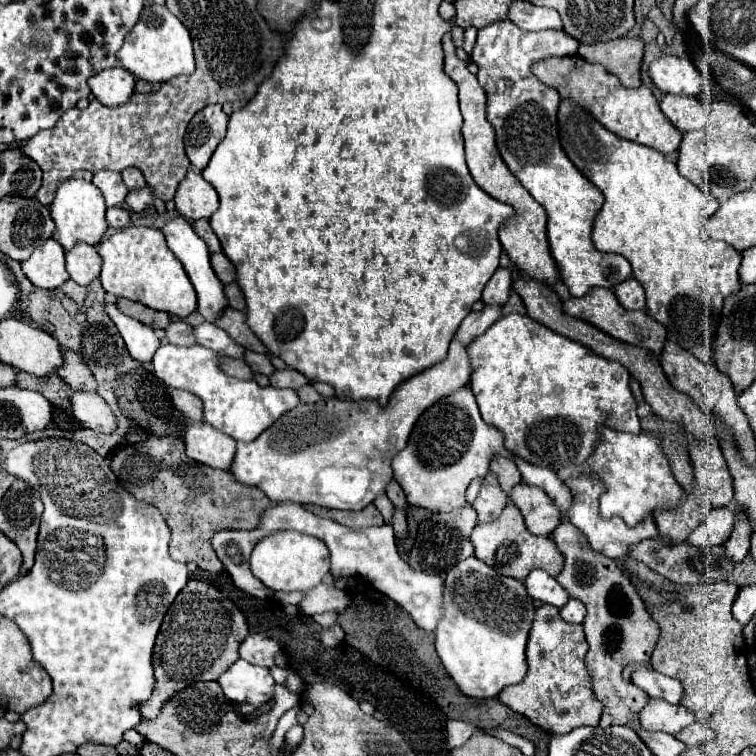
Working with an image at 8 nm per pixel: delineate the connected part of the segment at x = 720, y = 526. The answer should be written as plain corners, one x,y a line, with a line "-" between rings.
712,508
710,514
700,522
700,526
688,536
688,542
696,548
724,544
736,524
736,512
730,508

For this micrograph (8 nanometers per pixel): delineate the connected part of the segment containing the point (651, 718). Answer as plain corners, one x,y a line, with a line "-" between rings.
648,700
648,706
640,712
640,726
650,732
678,734
686,726
694,724
694,714
684,706
672,706
664,700

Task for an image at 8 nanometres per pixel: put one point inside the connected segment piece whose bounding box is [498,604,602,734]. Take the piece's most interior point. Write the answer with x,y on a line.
556,695

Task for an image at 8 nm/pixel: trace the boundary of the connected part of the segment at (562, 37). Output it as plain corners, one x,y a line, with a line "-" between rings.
502,20
478,30
472,48
472,62
478,66
478,82
486,92
488,122
496,130
496,146
502,160
520,180
520,184
544,206
548,214
548,242
560,268
562,282
572,296
584,296
590,288
614,288
632,276
630,262
618,254
604,254
592,242
592,224
598,216
604,196
578,172
558,140
558,104
556,90
540,84
530,66
548,56
572,56
580,42
564,30
524,32
516,24

